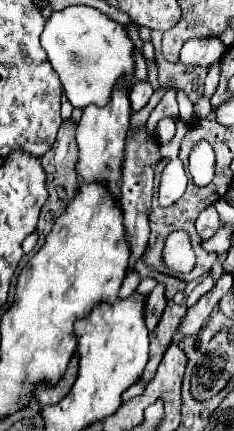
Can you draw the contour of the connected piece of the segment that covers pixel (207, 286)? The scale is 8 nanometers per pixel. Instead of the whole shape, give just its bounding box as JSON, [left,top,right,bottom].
[185,272,215,306]

